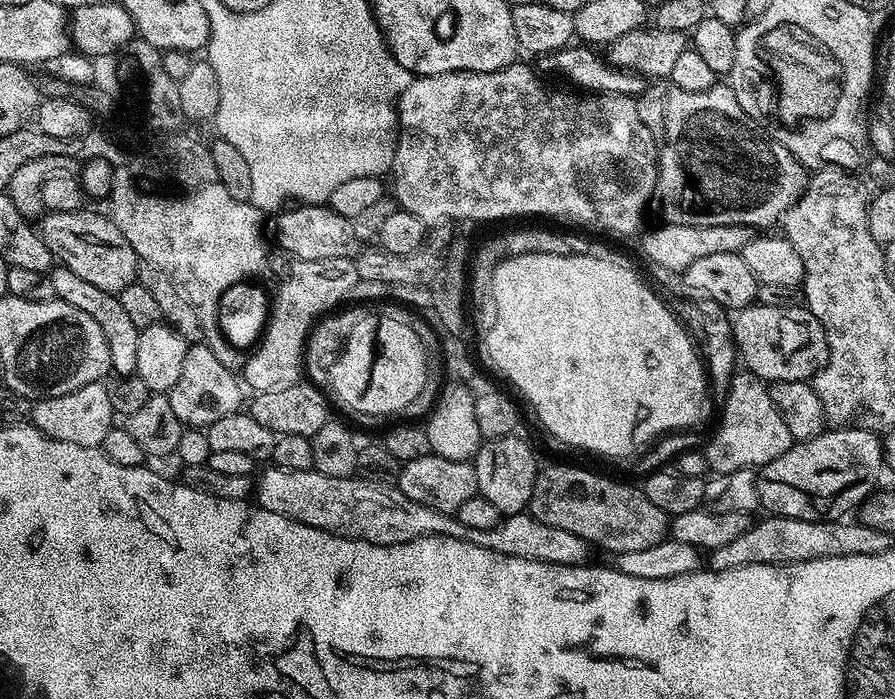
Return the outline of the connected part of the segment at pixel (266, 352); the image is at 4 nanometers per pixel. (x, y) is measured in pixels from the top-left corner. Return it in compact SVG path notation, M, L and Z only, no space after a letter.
M353 258L293 259L291 263L284 281L276 288L276 298L274 294L267 325L244 362L242 380L249 389L252 387L253 393L282 390L286 386L301 383L304 345L308 342L308 333L313 324L331 313L339 305L336 303L344 295L347 297L352 287L361 280Z

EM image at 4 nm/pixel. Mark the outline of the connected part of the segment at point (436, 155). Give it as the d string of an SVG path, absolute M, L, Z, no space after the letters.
M513 62L502 70L493 72L447 72L433 76L417 76L409 82L398 101L398 139L391 171L391 175L396 176L394 196L399 207L414 214L414 218L422 218L422 222L429 226L437 222L452 222L448 220L500 220L503 216L565 216L568 220L577 220L580 224L589 224L590 227L601 228L604 232L635 237L645 227L644 211L656 196L658 171L658 145L651 130L640 121L636 100L631 96L613 92L563 92L560 88L543 84L534 69L520 63Z

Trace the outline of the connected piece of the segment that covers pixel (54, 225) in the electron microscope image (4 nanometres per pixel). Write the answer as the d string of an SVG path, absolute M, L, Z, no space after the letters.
M53 212L39 221L38 231L53 257L63 267L69 268L78 278L90 282L90 286L98 286L98 290L106 290L119 294L126 286L137 283L138 257L134 246L126 242L122 230L107 215L99 216L96 212Z

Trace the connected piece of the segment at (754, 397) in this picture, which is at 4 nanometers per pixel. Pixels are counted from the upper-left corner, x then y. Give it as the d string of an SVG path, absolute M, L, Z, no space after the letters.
M747 370L737 371L722 404L724 413L720 416L720 425L708 448L703 449L713 473L733 472L743 468L759 470L764 464L774 462L778 454L786 454L786 450L792 447L794 441L790 430L786 430L786 422L782 422L782 414L778 414L778 406L774 406L774 398L770 398L768 384L759 376Z

